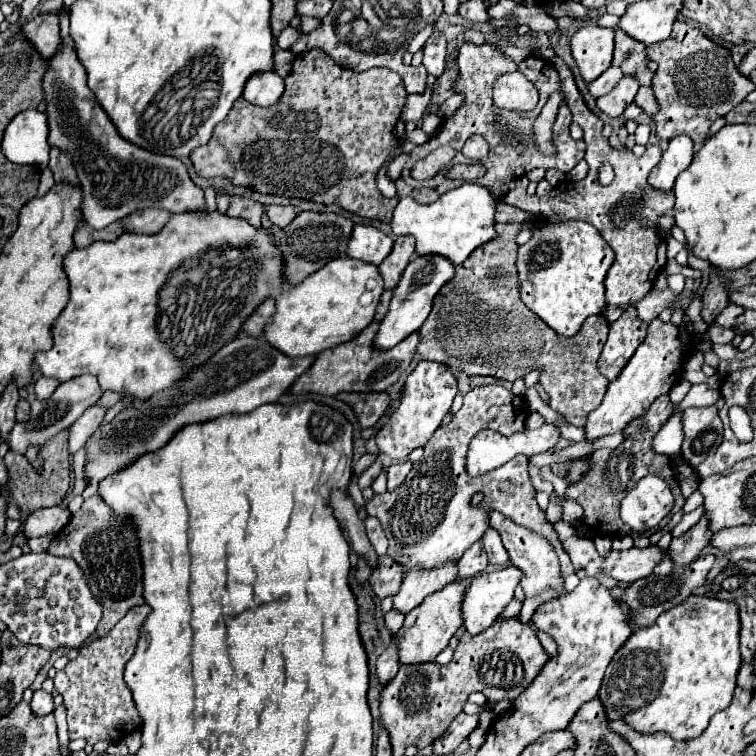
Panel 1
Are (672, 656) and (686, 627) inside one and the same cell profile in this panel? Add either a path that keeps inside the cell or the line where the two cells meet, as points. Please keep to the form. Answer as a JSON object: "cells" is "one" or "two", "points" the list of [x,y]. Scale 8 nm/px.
{"cells":"one","points":[[685,642]]}

